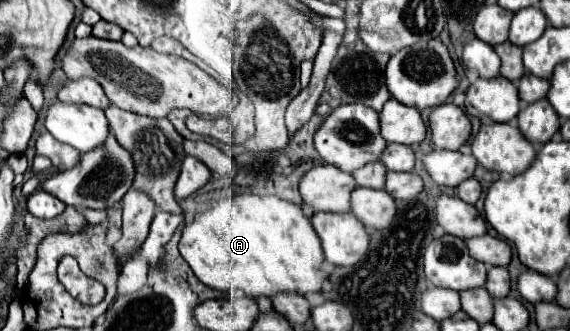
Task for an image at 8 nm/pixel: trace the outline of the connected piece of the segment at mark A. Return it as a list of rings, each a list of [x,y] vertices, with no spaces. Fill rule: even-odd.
[[[242,193],[234,197],[220,197],[210,205],[208,211],[198,213],[192,223],[186,223],[178,249],[194,275],[208,287],[220,291],[242,289],[248,297],[272,297],[278,291],[294,291],[306,295],[308,291],[320,291],[326,273],[322,273],[320,263],[324,261],[320,239],[312,229],[310,219],[304,217],[300,205],[274,195],[254,195]]]

